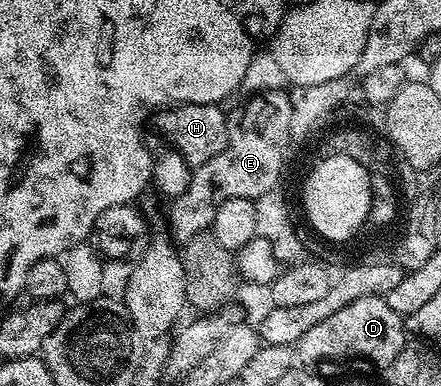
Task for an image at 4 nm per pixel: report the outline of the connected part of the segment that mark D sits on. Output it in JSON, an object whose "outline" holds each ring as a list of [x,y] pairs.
{"outline":[[[363,296],[353,300],[347,308],[341,308],[332,316],[327,316],[315,328],[305,332],[295,344],[295,354],[300,365],[305,368],[316,367],[316,362],[324,358],[366,358],[374,362],[377,368],[392,364],[407,341],[407,326],[402,315],[385,302],[384,297]]]}

